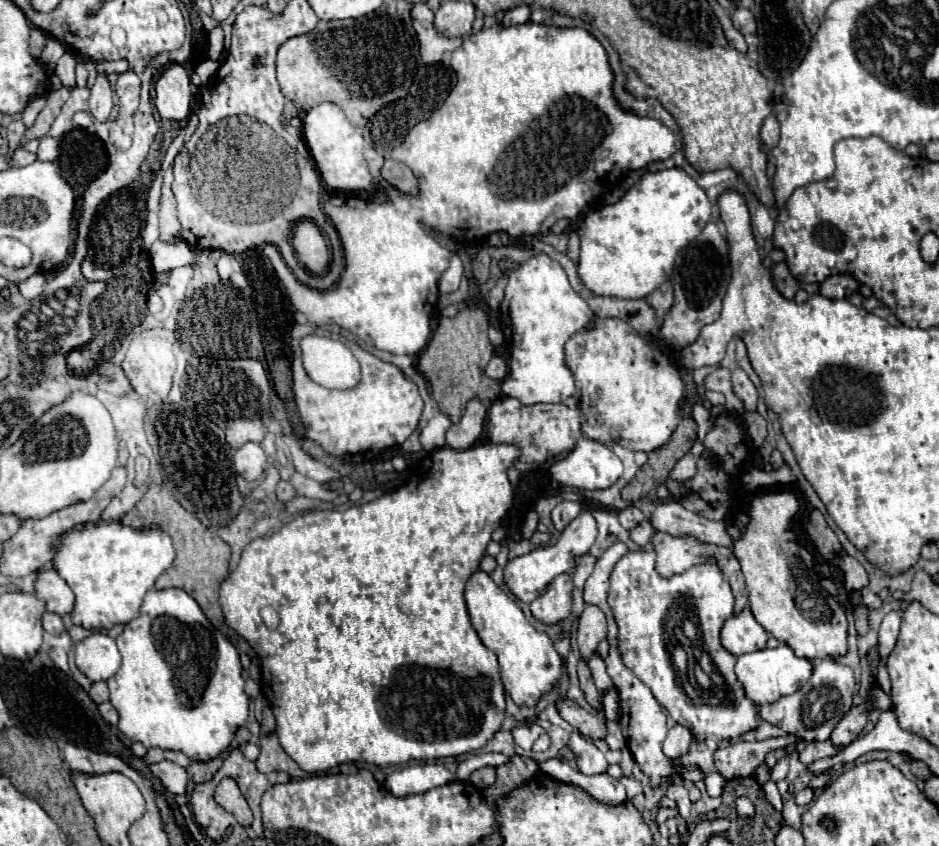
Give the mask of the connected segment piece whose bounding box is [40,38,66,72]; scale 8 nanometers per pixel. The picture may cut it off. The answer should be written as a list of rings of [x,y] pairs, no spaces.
[[[50,38],[48,44],[46,44],[46,48],[44,48],[42,54],[40,54],[40,62],[44,62],[44,64],[48,66],[48,72],[52,72],[52,68],[56,66],[56,62],[60,60],[60,56],[62,56],[64,52],[66,52],[66,46],[64,46],[60,40]]]

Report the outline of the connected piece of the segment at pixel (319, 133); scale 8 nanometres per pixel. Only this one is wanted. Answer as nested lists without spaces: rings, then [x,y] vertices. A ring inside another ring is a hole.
[[[324,102],[312,108],[303,120],[303,135],[310,148],[310,154],[318,166],[318,172],[324,184],[332,190],[366,190],[372,186],[372,176],[368,170],[368,162],[362,154],[364,136],[352,128],[344,110],[338,104]]]

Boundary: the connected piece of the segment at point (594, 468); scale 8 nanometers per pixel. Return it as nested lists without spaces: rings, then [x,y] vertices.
[[[582,438],[566,458],[552,464],[550,474],[562,486],[598,490],[616,484],[622,476],[622,462],[608,446]]]

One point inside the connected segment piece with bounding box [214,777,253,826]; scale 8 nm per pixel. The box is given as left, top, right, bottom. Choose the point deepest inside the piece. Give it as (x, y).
(228, 795)

